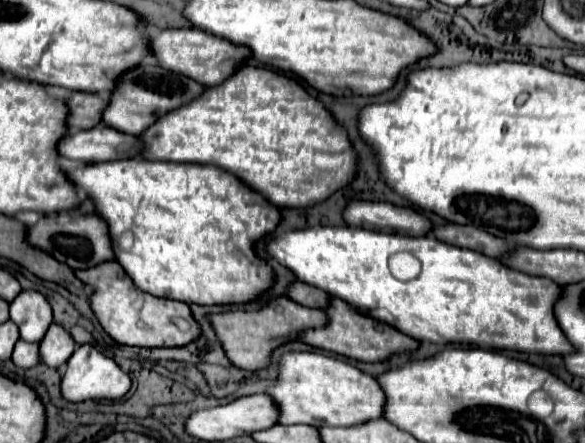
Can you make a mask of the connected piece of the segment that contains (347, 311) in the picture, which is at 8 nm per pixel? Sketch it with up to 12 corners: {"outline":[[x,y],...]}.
{"outline":[[330,298],[328,324],[300,342],[376,362],[416,340]]}

